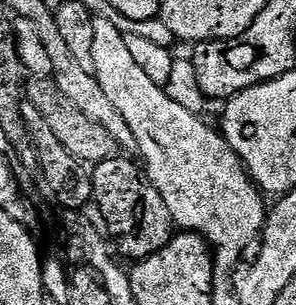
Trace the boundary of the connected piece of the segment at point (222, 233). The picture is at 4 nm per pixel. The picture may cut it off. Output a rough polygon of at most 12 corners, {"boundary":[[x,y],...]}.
{"boundary":[[96,25],[93,77],[227,280],[268,205],[217,128]]}

